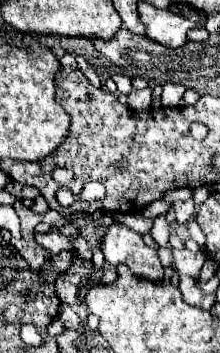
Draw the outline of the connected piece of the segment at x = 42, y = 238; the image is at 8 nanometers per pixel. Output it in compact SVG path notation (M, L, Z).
M49 231L49 233L35 233L35 239L41 247L45 247L51 255L57 255L61 251L71 251L73 245L69 241L69 237L61 235L59 231Z

